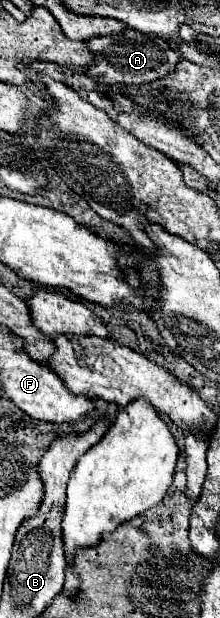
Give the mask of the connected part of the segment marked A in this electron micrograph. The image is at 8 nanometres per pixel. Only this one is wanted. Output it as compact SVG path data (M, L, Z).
M126 29L120 35L94 37L88 41L88 49L96 53L96 61L86 71L88 77L96 77L106 85L140 85L152 83L168 77L172 69L176 69L180 55L170 47L170 43L156 35L144 35L134 29Z

